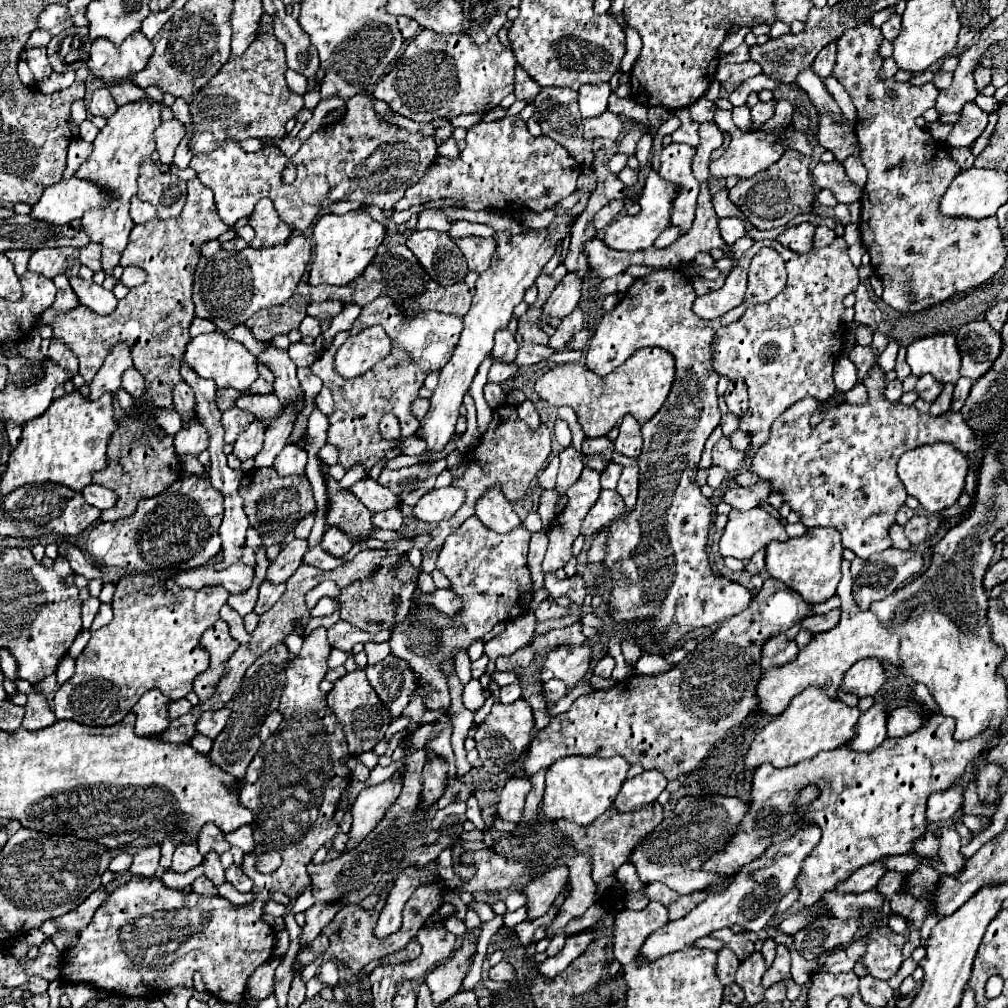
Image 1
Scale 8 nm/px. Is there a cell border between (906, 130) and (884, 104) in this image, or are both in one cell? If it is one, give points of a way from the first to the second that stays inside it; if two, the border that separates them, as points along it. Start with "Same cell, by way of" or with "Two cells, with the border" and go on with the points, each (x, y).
Same cell, by way of (891, 120)

